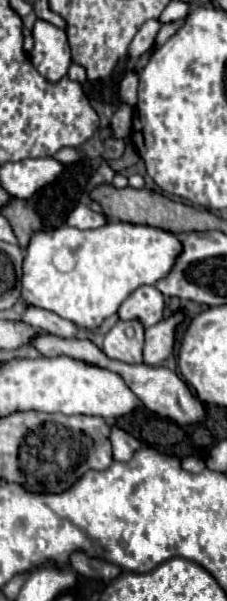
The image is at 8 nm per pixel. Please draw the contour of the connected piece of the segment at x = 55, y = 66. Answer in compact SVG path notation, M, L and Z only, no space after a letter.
M37 19L33 27L33 39L35 39L35 47L29 53L29 59L35 65L35 69L49 83L61 81L71 65L71 51L65 31Z

